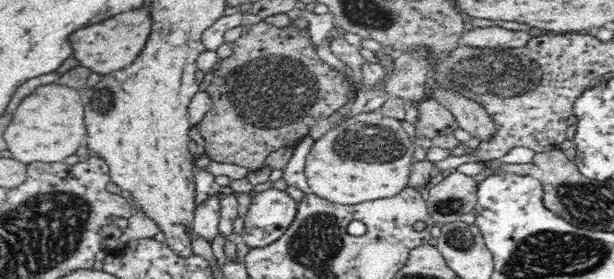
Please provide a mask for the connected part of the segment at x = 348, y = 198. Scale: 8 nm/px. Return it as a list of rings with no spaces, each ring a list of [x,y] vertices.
[[[380,110],[363,111],[333,126],[315,141],[306,156],[304,172],[311,193],[343,205],[363,203],[375,199],[391,199],[409,187],[415,144],[405,133],[401,121],[385,117]]]

